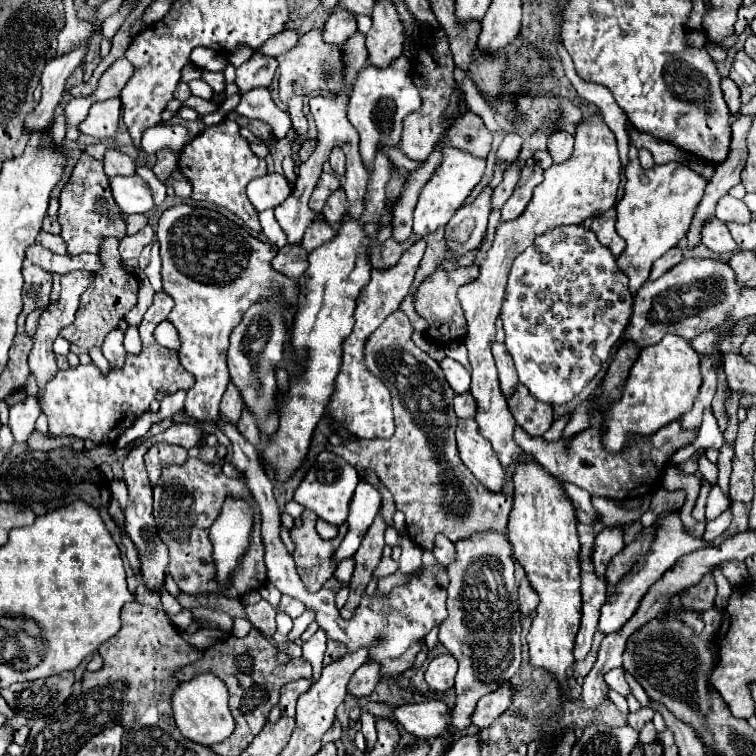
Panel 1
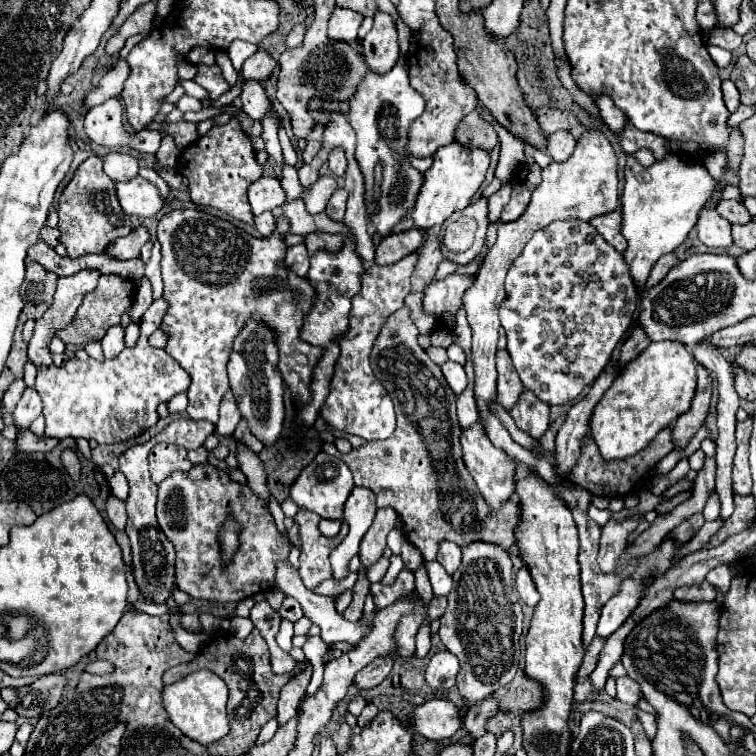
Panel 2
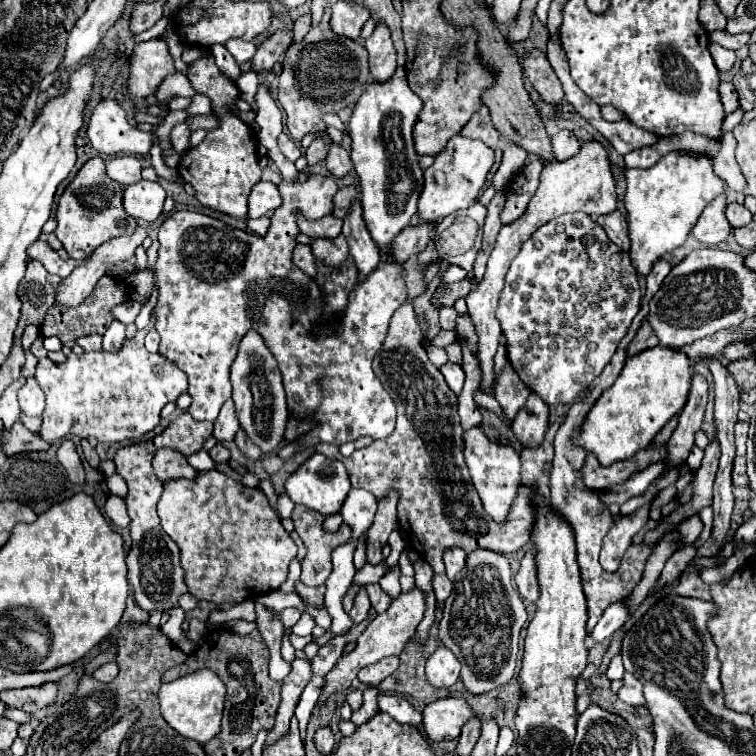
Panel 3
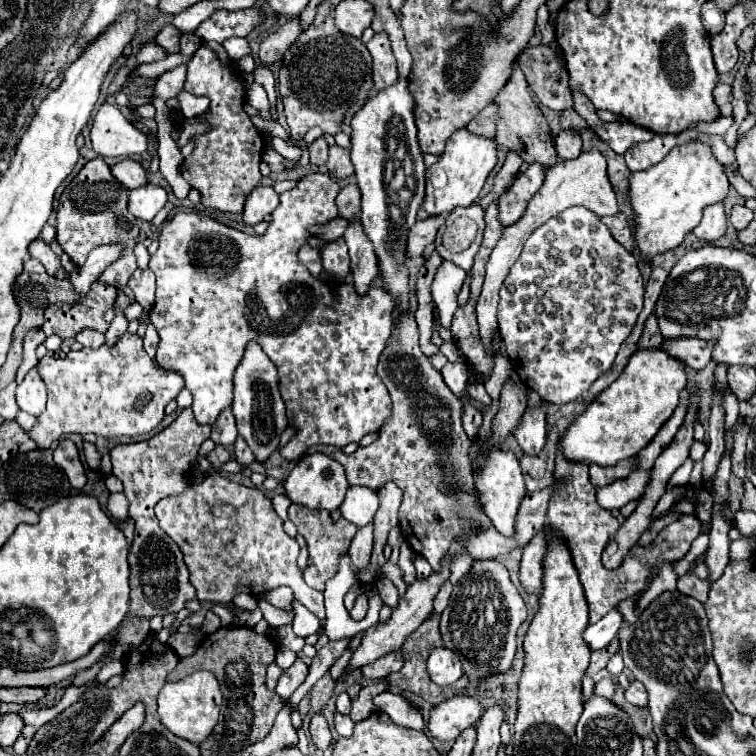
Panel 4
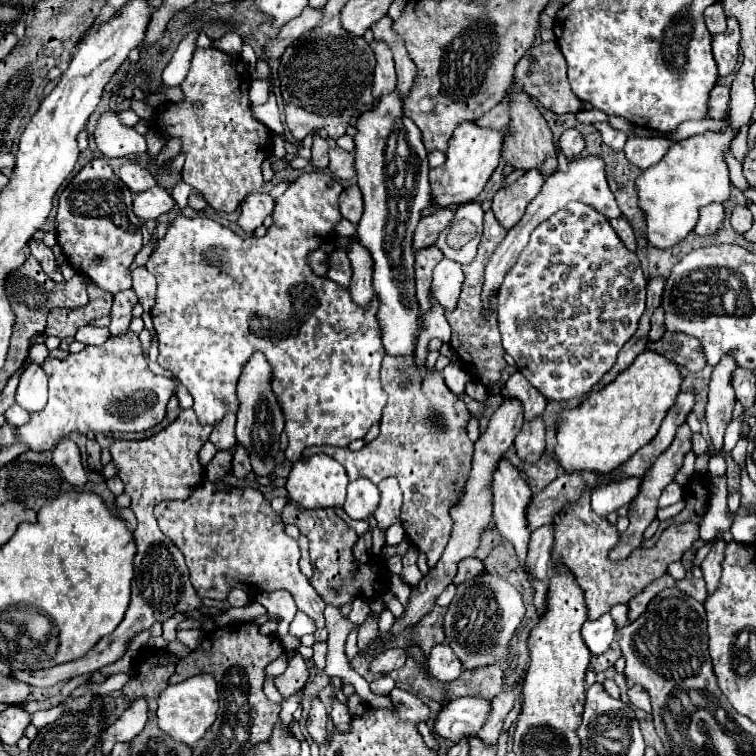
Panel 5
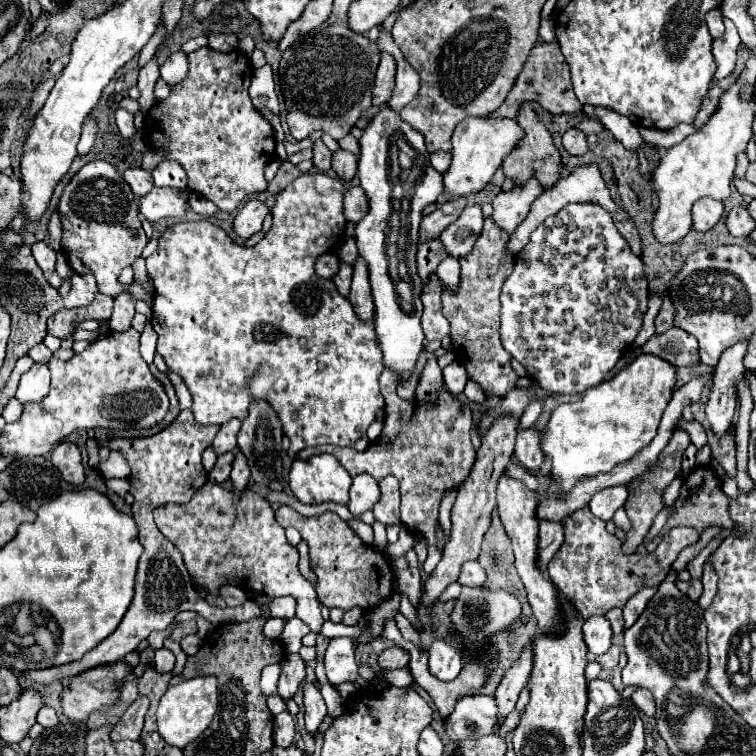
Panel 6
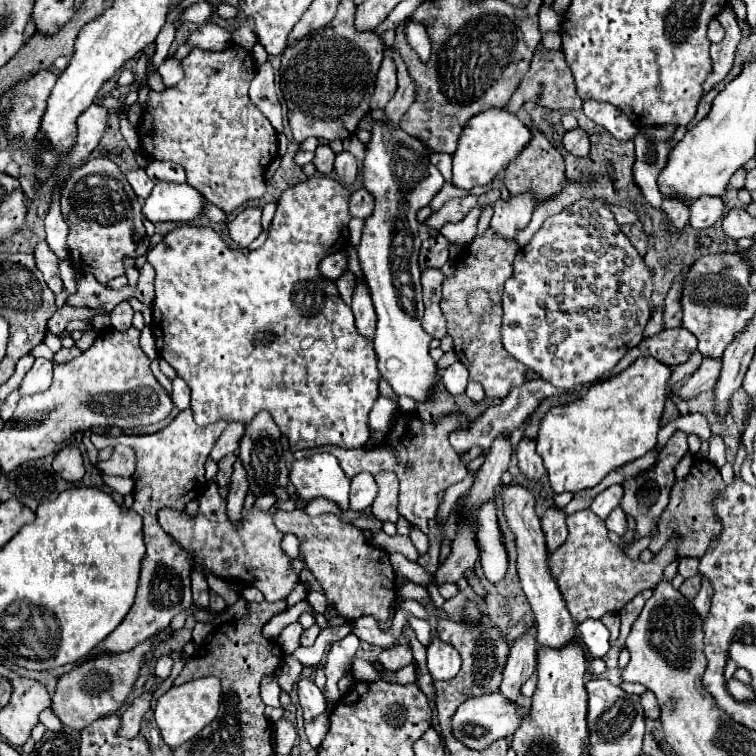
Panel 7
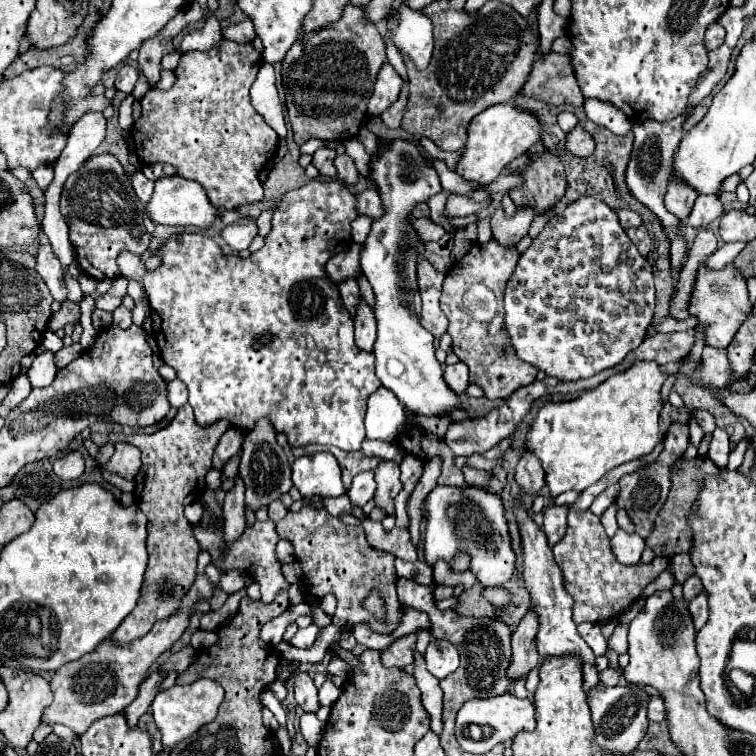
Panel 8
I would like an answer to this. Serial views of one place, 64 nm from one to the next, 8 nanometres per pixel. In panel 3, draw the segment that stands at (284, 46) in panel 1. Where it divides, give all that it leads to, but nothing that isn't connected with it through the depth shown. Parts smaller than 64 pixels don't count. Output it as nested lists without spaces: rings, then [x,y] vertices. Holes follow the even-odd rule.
[[[302,16],[294,22],[294,36],[292,36],[292,42],[300,42],[304,36],[306,36],[306,30],[310,28],[310,18],[308,16]]]

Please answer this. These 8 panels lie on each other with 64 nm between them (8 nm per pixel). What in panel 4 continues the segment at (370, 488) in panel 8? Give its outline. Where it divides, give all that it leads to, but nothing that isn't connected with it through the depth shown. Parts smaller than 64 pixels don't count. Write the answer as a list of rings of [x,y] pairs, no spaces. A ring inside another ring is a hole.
[[[348,488],[348,494],[340,506],[342,518],[352,522],[356,528],[362,528],[372,522],[378,510],[378,494],[370,492],[370,488]]]

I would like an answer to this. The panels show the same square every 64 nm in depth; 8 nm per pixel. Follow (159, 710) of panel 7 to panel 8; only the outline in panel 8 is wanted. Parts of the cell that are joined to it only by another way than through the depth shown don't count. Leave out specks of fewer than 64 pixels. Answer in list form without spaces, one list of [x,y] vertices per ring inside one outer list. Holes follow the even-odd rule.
[[[202,678],[188,686],[172,686],[166,692],[160,692],[152,702],[152,714],[156,720],[156,726],[162,732],[162,744],[166,748],[174,748],[178,742],[192,736],[196,730],[200,730],[204,724],[212,722],[218,714],[218,706],[222,704],[224,690],[216,680]]]

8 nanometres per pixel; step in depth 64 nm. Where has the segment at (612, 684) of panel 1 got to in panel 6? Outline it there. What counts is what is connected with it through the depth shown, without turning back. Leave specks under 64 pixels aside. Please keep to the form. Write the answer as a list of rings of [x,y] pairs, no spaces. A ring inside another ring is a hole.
[[[636,688],[632,694],[632,702],[646,714],[646,716],[654,716],[654,698],[650,696],[650,692],[646,692],[646,688]]]

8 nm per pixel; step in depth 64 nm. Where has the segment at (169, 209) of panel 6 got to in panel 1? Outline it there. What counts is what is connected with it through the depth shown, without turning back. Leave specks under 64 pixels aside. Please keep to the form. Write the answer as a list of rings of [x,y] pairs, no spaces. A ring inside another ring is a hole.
[[[138,174],[110,178],[110,190],[122,214],[146,214],[154,208],[150,188]]]

